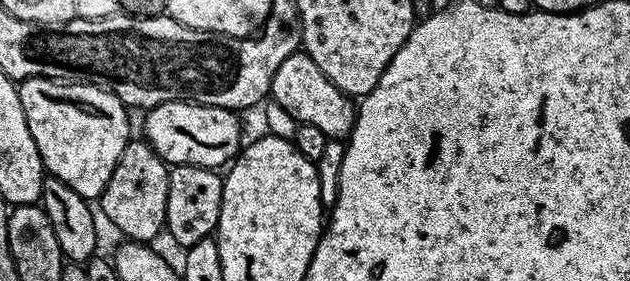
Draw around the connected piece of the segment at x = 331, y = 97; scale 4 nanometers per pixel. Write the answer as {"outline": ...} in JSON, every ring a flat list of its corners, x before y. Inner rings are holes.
{"outline":[[305,52,288,56,288,60,284,60,280,68,276,68,276,76,272,76,269,97,276,104,280,104,280,108,284,108,284,112,288,112,288,116,292,116,299,124,320,128,320,132,324,132,327,139,345,140,350,137,356,113,351,95,328,81,324,72,316,68,316,64]]}

